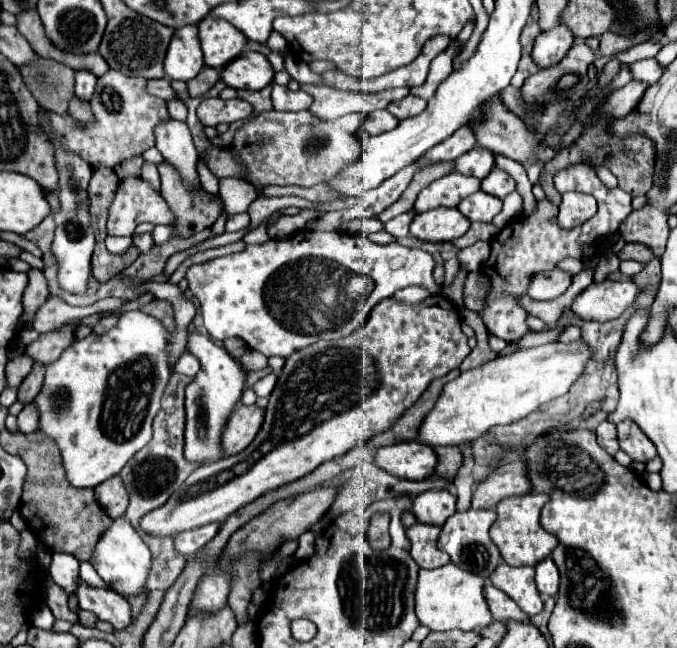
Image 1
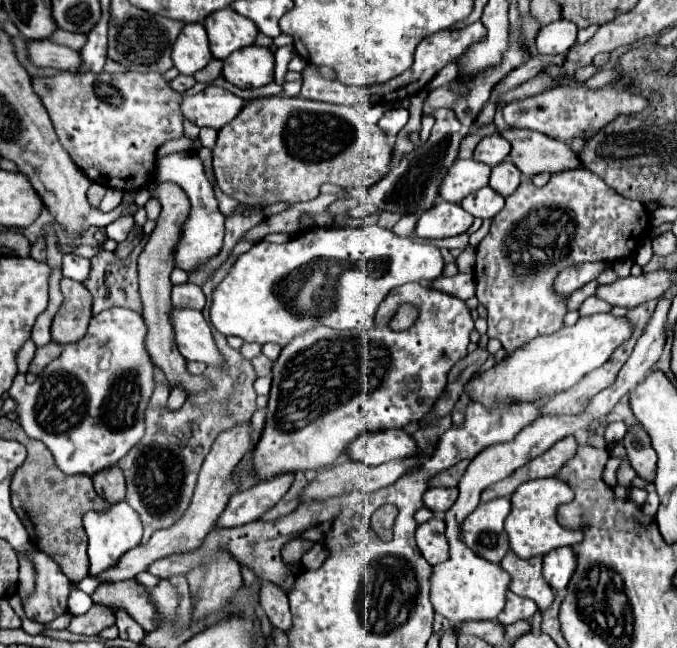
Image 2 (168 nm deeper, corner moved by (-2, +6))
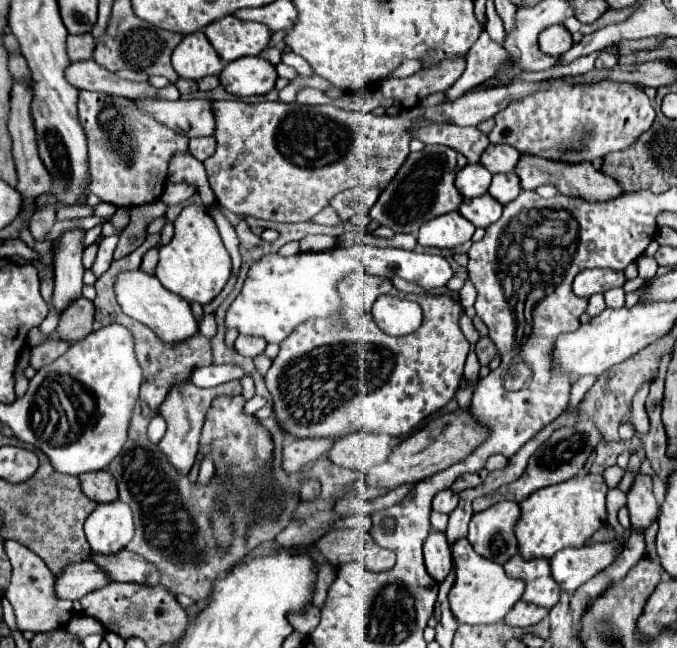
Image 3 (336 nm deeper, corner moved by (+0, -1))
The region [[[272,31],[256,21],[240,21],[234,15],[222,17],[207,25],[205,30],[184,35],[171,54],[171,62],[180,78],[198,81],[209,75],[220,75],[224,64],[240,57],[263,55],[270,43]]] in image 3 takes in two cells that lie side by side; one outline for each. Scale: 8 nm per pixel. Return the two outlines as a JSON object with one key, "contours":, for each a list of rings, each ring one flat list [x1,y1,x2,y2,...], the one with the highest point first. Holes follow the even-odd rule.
{"contours":[[[234,15,213,21,204,32,224,64,240,57,263,55,272,35,266,25,256,21,240,21]],[[204,30,184,35,170,61,180,78,195,82,209,75,220,75,224,67]]]}

